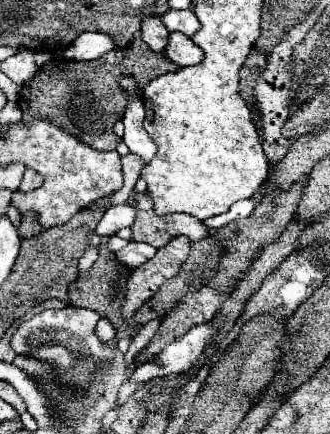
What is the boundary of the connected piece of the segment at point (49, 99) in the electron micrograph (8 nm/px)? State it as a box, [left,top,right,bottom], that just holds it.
[19,36,177,150]

